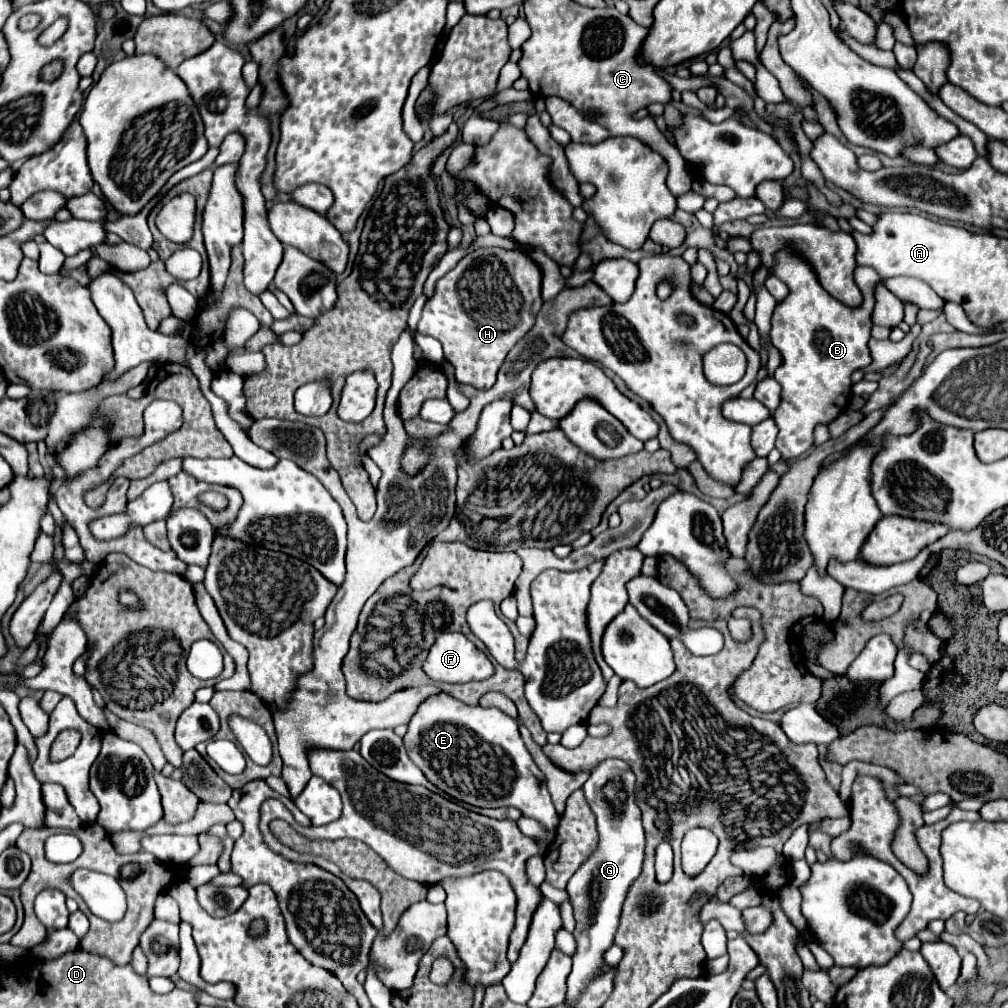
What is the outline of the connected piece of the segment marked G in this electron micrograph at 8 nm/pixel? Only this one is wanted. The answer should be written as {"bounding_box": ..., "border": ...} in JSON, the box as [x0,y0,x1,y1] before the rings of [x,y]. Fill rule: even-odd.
{"bounding_box":[566,758,644,1002],"border":[[[610,758],[596,764],[592,768],[590,778],[584,784],[586,800],[592,806],[598,820],[600,844],[592,854],[592,858],[586,860],[582,868],[570,878],[566,888],[570,894],[570,902],[574,906],[574,918],[576,918],[574,938],[578,944],[576,958],[572,958],[572,972],[568,976],[566,1002],[578,1000],[582,990],[590,984],[592,976],[604,964],[602,954],[606,948],[612,946],[624,896],[642,870],[644,830],[640,820],[640,808],[634,802],[634,782],[636,776],[628,766],[628,762]]]}

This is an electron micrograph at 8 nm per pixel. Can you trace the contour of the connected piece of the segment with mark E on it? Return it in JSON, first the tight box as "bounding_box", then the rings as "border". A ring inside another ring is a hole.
{"bounding_box":[404,692,560,832],"border":[[[442,692],[418,708],[408,724],[404,744],[410,760],[450,798],[480,808],[514,806],[522,810],[524,816],[542,822],[550,832],[556,830],[560,818],[550,800],[546,776],[536,768],[524,746],[518,720],[498,708],[468,706]]]}

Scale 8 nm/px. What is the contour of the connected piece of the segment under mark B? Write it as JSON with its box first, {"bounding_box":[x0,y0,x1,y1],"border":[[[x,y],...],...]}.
{"bounding_box":[772,250,944,460],"border":[[[790,250],[778,252],[774,274],[790,288],[790,294],[778,302],[772,314],[772,344],[782,356],[782,364],[773,375],[782,386],[782,402],[774,412],[774,422],[780,430],[776,448],[780,450],[782,460],[794,460],[812,448],[814,428],[818,424],[828,426],[847,408],[852,396],[852,372],[866,368],[872,362],[868,340],[876,304],[876,285],[884,284],[902,303],[911,302],[920,309],[942,310],[944,300],[918,278],[900,276],[884,280],[873,268],[861,266],[857,267],[857,275],[861,275],[861,283],[868,283],[868,288],[862,288],[864,302],[860,308],[848,308],[824,292],[810,266]]]}

